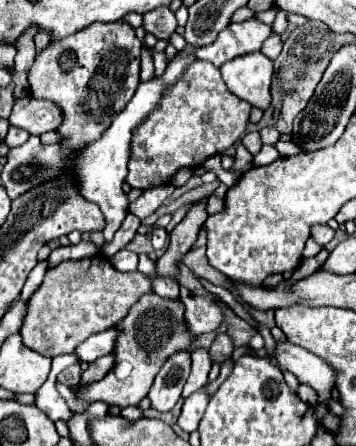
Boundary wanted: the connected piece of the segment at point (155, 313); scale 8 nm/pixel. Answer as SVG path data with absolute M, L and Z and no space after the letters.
M153 291L141 295L131 311L115 325L119 339L115 341L115 363L111 371L101 381L91 383L79 391L79 397L117 407L137 405L147 395L161 365L177 351L191 351L189 347L195 341L195 335L191 335L187 329L183 313L185 305L179 299L163 299Z

